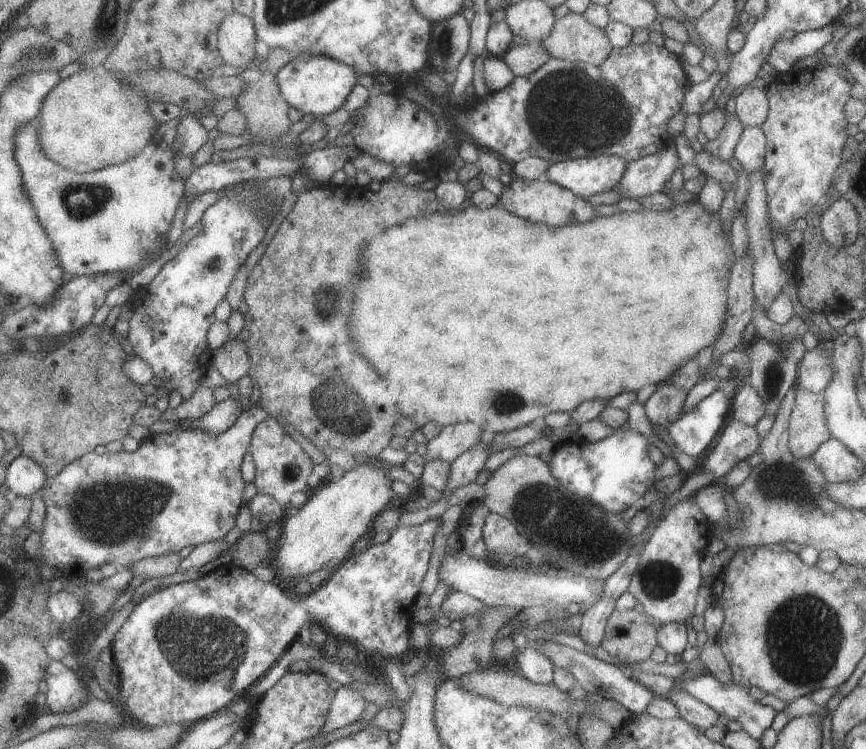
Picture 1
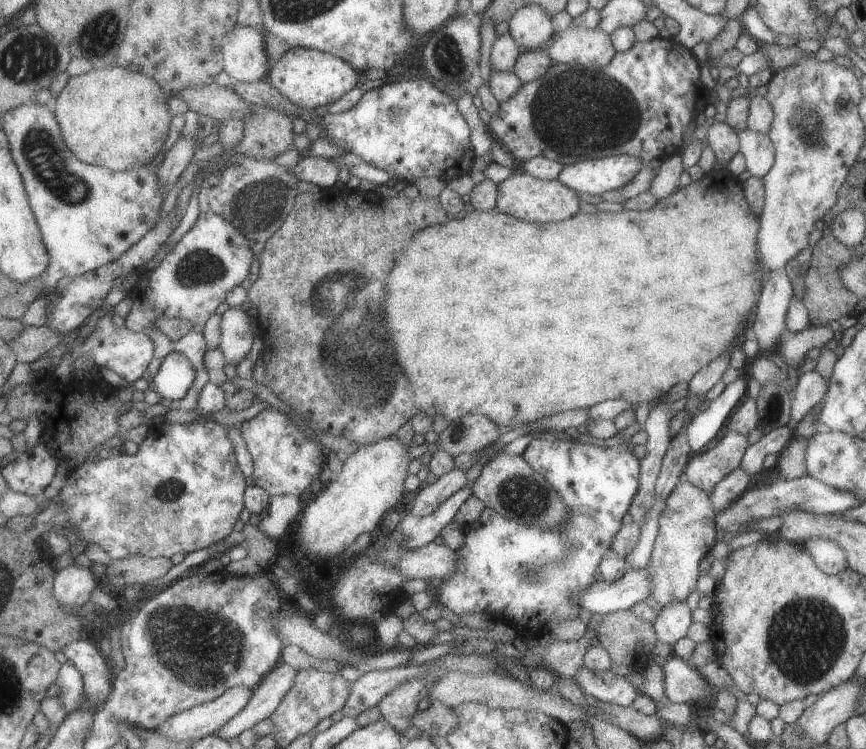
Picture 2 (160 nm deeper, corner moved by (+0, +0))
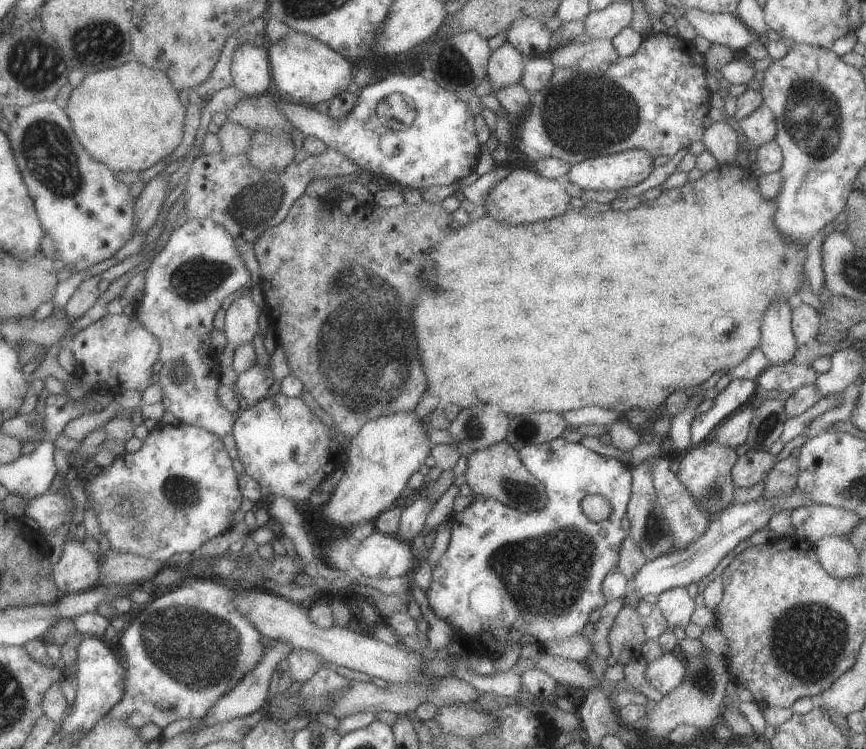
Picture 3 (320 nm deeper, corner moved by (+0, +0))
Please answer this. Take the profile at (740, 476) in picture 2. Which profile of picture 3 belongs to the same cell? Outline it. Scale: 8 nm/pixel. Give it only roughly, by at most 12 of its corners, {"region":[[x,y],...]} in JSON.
{"region":[[767,452],[739,456],[730,471],[733,488],[764,481],[777,458]]}

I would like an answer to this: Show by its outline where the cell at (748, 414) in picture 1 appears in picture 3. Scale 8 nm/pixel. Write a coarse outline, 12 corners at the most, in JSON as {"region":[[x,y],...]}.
{"region":[[753,411],[735,412],[715,430],[712,442],[736,448],[745,443]]}

